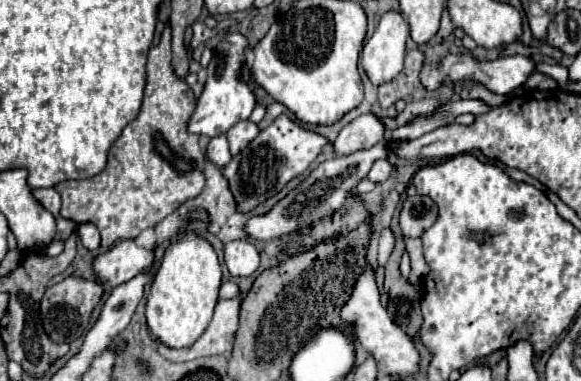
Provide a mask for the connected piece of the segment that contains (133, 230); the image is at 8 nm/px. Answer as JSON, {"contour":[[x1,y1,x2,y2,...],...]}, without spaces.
{"contour":[[167,27,161,43,149,51,143,107,113,143,105,171,89,179,61,181,55,185,63,199,61,217,77,225,97,225,101,247,109,249,123,239,135,239,143,229,155,227,187,199,197,197,205,187,205,155,199,147,199,137,187,133,187,121,193,111,193,89,175,73,171,61,171,29]]}

